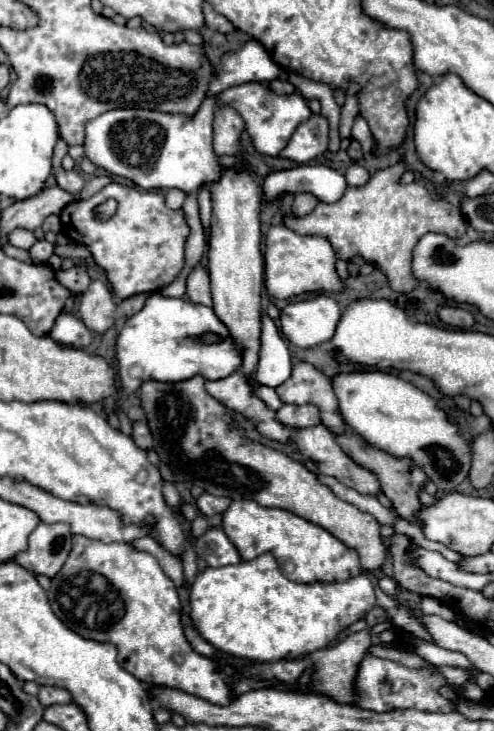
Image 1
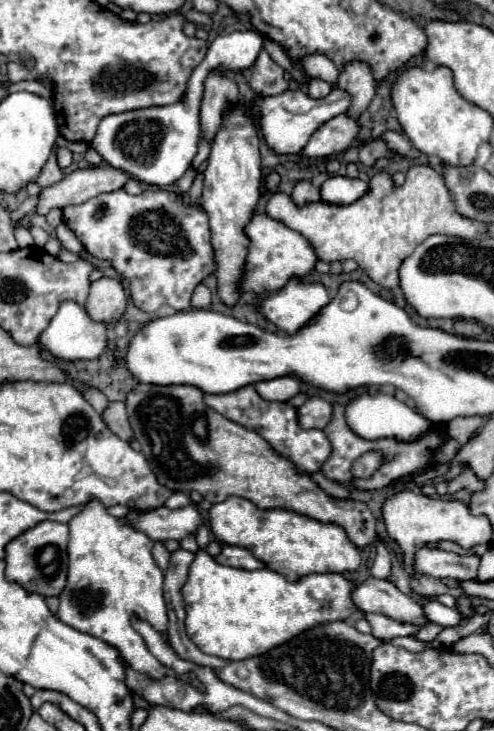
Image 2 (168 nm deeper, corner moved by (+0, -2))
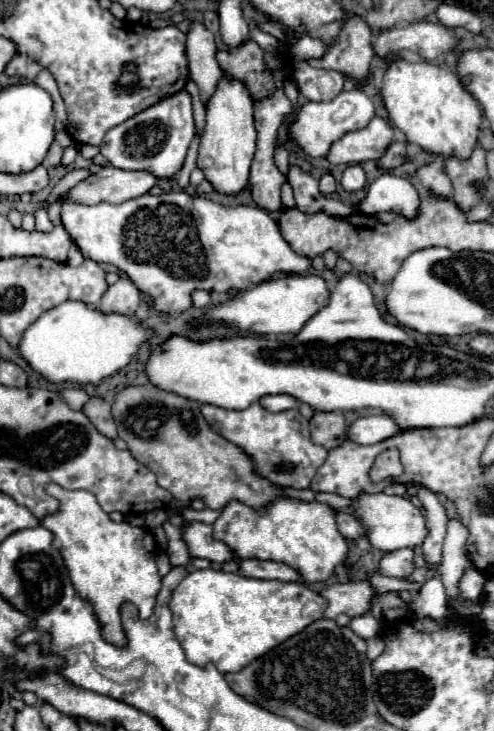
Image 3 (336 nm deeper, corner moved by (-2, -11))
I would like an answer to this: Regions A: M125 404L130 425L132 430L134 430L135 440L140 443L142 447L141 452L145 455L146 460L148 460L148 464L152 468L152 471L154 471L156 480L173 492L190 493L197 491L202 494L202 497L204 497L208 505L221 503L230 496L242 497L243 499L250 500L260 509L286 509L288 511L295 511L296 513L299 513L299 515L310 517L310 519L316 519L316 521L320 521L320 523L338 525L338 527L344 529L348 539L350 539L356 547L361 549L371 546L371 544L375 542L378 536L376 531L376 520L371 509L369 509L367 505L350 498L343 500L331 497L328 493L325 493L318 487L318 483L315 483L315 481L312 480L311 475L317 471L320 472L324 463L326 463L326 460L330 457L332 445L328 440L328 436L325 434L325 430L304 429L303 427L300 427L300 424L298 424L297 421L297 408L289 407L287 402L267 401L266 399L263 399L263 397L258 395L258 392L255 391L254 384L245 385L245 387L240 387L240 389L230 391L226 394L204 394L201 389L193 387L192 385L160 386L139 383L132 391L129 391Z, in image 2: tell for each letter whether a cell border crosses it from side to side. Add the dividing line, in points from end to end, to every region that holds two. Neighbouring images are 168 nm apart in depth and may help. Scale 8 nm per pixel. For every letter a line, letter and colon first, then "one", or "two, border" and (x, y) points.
A: two, border (204, 394), (203, 401), (209, 407), (227, 418), (255, 430), (300, 472), (310, 475)

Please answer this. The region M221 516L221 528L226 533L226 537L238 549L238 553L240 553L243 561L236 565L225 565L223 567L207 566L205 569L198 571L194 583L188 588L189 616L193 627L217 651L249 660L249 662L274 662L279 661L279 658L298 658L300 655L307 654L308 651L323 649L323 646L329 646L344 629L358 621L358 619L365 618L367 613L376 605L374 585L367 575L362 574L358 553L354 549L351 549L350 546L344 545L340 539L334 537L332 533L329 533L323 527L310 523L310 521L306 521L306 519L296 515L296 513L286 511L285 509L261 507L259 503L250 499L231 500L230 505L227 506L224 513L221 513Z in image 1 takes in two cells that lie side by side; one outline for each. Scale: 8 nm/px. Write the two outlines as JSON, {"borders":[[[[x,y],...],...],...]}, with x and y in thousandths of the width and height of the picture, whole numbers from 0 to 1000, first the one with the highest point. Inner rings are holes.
{"borders":[[[[468,684],[457,699],[447,702],[447,722],[466,737],[492,767],[510,767],[545,756],[561,767],[571,785],[599,798],[636,795],[702,795],[729,787],[733,776],[725,756],[654,721],[628,715],[577,696],[528,694],[518,685]]],[[[545,756],[478,773],[419,774],[401,781],[381,807],[383,843],[401,867],[439,891],[504,906],[603,900],[623,891],[654,888],[654,884],[666,884],[713,852],[739,845],[761,828],[757,800],[743,787],[729,784],[702,795],[599,798],[571,785],[561,767]]]]}

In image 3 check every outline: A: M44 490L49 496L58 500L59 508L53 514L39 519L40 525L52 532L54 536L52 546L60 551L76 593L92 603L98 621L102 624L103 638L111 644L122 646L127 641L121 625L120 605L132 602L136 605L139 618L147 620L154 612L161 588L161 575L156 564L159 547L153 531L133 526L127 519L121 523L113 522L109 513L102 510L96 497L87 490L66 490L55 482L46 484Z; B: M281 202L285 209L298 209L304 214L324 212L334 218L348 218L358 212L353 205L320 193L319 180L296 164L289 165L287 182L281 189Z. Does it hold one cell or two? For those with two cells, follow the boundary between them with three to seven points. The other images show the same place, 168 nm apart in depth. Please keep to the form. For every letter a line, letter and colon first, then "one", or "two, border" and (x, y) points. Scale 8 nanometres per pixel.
A: one
B: two, border (287, 180), (292, 194), (297, 208)

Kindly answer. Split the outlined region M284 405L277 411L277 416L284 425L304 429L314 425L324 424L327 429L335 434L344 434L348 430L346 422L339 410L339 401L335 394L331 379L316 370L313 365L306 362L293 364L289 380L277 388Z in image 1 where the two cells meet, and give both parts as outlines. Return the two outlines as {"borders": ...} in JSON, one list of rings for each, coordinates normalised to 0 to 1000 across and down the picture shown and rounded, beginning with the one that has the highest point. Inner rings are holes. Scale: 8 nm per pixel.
{"borders":[[[[619,495],[593,498],[585,520],[561,531],[575,553],[611,554],[628,550],[650,562],[650,580],[678,594],[696,594],[704,588],[700,577],[686,561],[686,549],[678,539],[670,518]]],[[[628,550],[611,554],[575,553],[563,560],[561,569],[575,581],[607,587],[650,580],[648,560]]]]}

